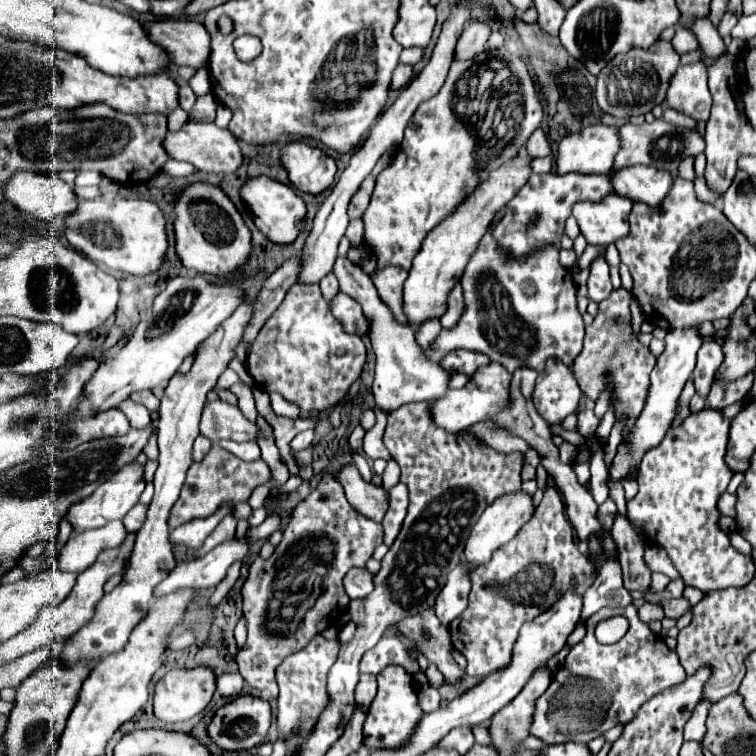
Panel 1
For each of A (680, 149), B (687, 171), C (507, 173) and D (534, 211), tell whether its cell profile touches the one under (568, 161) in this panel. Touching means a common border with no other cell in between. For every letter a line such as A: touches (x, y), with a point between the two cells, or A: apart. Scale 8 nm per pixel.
A: touches (616, 150)
B: apart
C: apart
D: touches (582, 173)

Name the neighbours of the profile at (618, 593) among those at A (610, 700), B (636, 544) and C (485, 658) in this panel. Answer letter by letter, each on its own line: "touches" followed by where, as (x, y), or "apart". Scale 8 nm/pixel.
A: touches (608, 607)
B: touches (622, 574)
C: touches (592, 582)

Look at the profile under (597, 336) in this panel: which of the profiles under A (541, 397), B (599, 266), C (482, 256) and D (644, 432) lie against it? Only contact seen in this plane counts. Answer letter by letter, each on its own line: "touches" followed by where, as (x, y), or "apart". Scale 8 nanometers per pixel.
A: touches (576, 379)
B: touches (606, 297)
C: touches (582, 346)
D: touches (645, 399)

